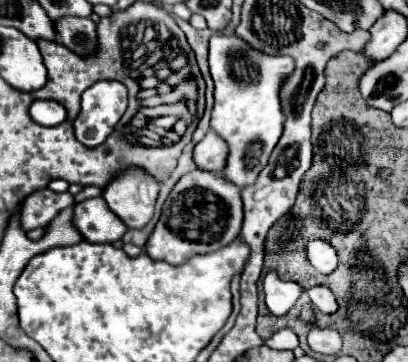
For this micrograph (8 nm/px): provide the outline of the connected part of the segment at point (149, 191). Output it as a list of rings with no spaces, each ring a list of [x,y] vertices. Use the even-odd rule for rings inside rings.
[[[128,168],[104,188],[102,198],[128,228],[138,230],[144,228],[154,216],[158,188],[160,184],[148,178],[148,174]]]

